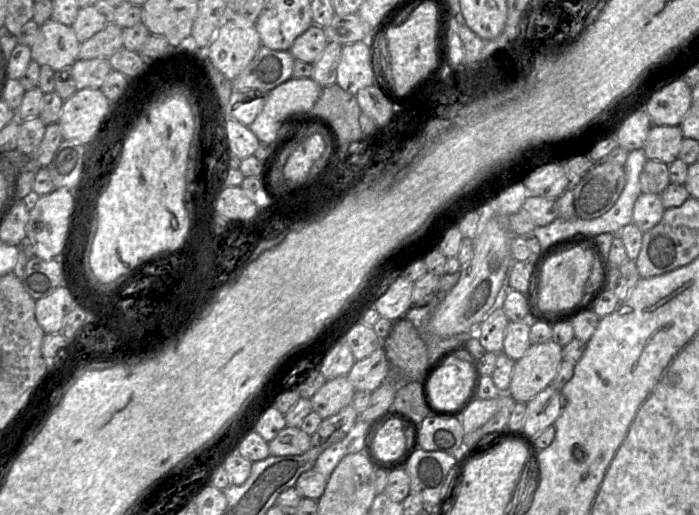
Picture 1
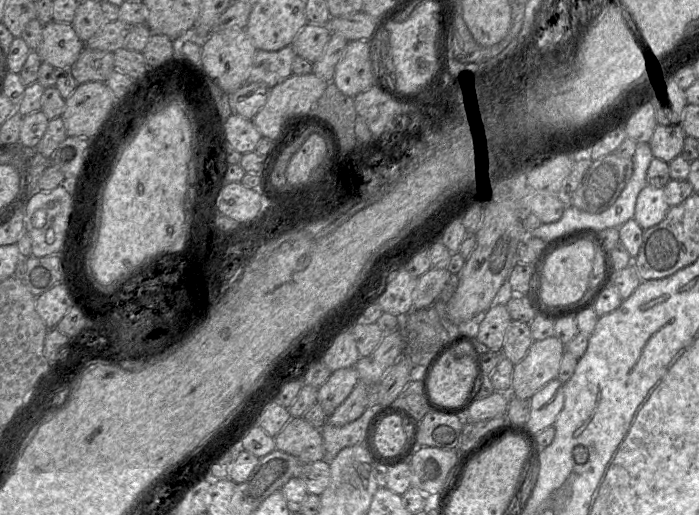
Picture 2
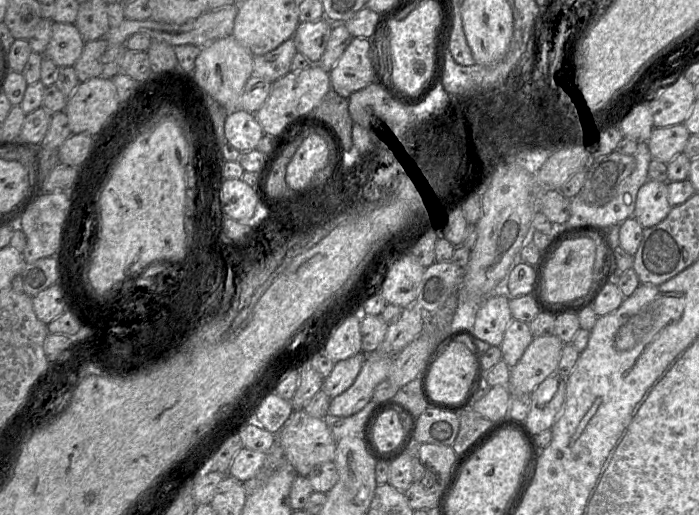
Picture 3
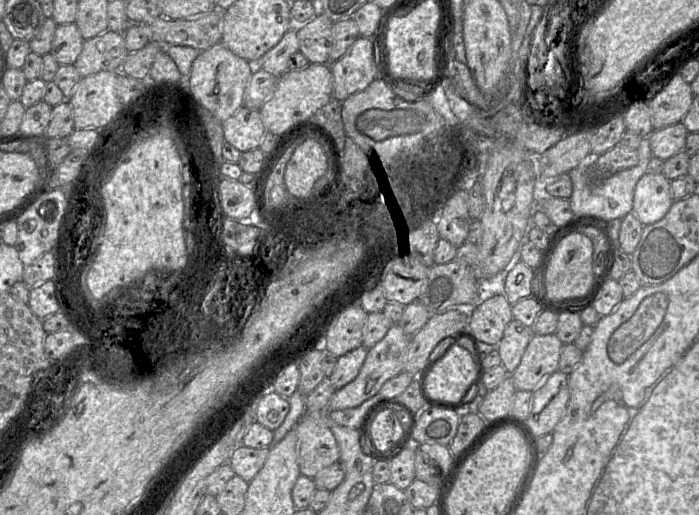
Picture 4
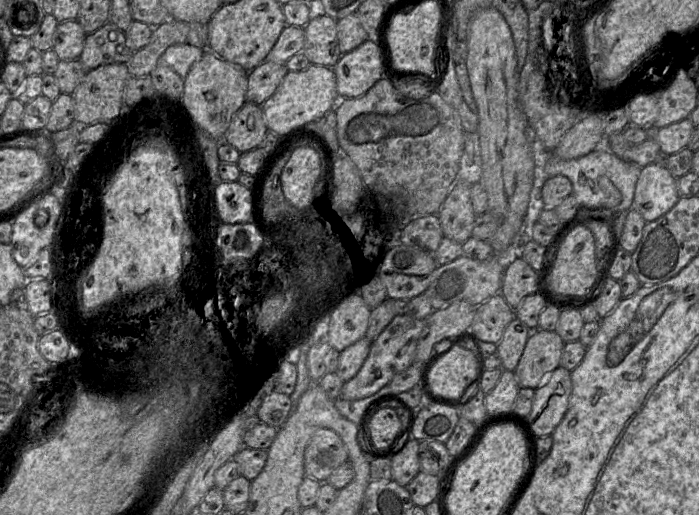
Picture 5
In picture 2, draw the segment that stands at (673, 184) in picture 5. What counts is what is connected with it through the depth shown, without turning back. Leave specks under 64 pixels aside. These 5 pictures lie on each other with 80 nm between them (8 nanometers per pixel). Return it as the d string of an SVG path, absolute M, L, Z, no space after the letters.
M647 184L638 194L634 219L642 229L648 229L660 223L669 208L663 187Z

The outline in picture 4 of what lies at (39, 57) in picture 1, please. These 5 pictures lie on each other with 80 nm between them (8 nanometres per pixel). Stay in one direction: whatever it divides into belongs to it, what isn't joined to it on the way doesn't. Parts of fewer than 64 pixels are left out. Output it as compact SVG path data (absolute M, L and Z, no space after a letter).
M76 23L57 25L50 54L59 65L74 65L84 41Z

